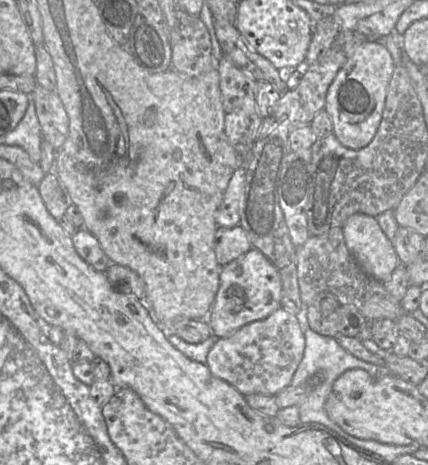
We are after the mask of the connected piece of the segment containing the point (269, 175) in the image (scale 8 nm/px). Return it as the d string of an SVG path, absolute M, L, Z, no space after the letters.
M340 29L325 56L318 63L307 65L307 70L299 85L295 89L283 92L278 102L272 108L270 114L263 118L259 134L249 155L244 158L245 160L241 160L245 161L246 179L243 196L240 200L239 225L245 230L252 244L252 248L262 252L262 254L264 254L279 271L282 280L281 306L294 315L300 311L303 304L300 298L298 284L296 247L290 239L289 230L278 200L279 176L287 161L287 156L292 152L289 144L289 134L295 125L310 125L315 115L324 109L327 90L338 71L352 55L354 49L364 42L381 39L382 38L379 37L367 37L354 30Z

